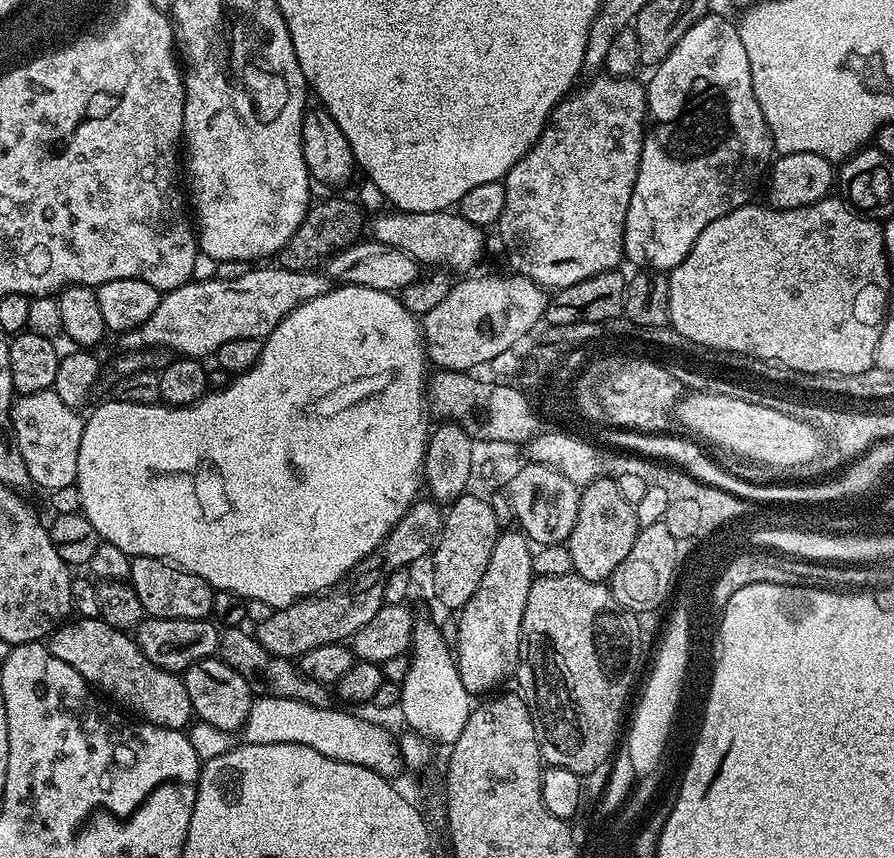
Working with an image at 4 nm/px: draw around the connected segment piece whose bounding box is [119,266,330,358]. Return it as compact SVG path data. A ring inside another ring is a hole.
M264 266L253 267L233 281L196 278L163 293L158 310L154 310L140 328L131 328L119 337L120 348L167 350L180 358L211 357L218 346L234 342L234 338L263 341L299 304L318 298L330 287L328 277L320 270L295 272L279 266L260 267Z

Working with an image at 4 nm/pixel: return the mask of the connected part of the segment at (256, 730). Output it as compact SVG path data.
M262 696L252 701L242 736L250 744L301 744L342 762L366 766L385 778L396 778L402 769L402 757L397 737L391 736L380 724L339 712L336 706L319 708L290 698Z

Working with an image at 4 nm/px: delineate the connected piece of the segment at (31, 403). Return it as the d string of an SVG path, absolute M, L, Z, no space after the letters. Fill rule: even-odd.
M55 390L47 392L25 392L15 397L12 410L12 432L18 442L18 450L26 462L33 485L41 484L45 490L70 486L76 483L78 474L78 446L82 446L84 420L77 409L66 406Z

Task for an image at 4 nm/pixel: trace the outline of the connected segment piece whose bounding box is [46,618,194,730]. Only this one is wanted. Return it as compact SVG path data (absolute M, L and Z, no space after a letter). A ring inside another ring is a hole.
M72 618L55 628L46 643L54 658L62 658L66 666L74 666L89 686L99 690L109 701L117 700L112 702L121 709L129 708L124 710L143 723L181 730L193 723L190 694L186 694L183 679L175 672L154 666L127 631L110 626L99 618Z

